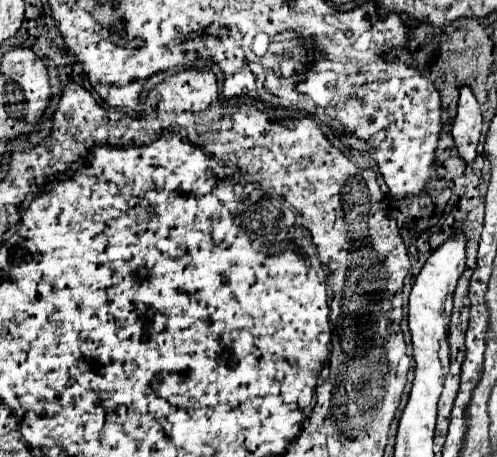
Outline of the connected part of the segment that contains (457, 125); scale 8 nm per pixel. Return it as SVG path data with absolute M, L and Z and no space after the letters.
M463 86L461 88L461 98L459 98L459 110L453 122L453 140L459 152L459 158L471 164L477 156L477 144L479 144L479 134L481 134L481 112L479 104L473 96L473 92Z

